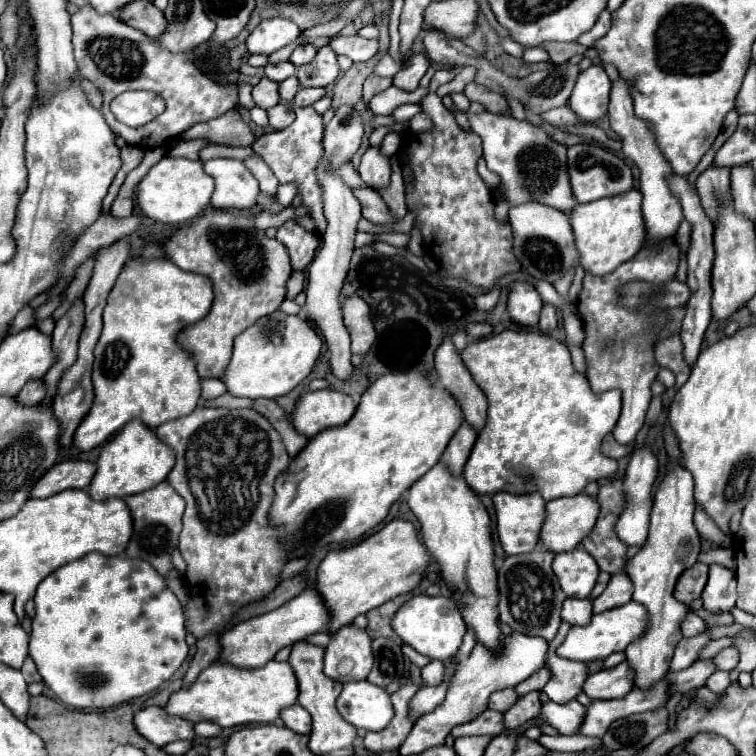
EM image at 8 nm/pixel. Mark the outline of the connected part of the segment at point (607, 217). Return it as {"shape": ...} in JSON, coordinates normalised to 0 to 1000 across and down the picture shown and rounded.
{"shape":[[[835,251],[819,262],[798,262],[771,272],[763,270],[755,280],[755,299],[769,354],[784,365],[808,362],[819,349],[835,344],[851,325],[853,296],[848,286],[848,254]]]}

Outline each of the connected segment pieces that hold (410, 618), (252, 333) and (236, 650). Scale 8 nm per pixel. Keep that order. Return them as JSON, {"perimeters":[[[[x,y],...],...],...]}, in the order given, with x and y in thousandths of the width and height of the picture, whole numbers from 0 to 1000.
{"perimeters":[[[[552,786],[552,788],[541,791],[522,810],[522,815],[517,820],[517,831],[536,852],[549,857],[554,865],[560,865],[570,873],[583,873],[583,876],[591,876],[604,865],[612,839],[618,833],[615,820],[612,820],[604,799],[597,791],[589,791],[589,788],[570,791],[565,786]]],[[[366,410],[343,421],[311,447],[308,471],[292,503],[300,511],[300,519],[308,524],[332,529],[369,526],[409,497],[417,476],[422,474],[425,455],[427,450],[422,447],[419,437],[401,418],[382,418]]],[[[403,778],[401,786],[385,791],[366,807],[329,817],[327,823],[313,825],[292,841],[292,876],[306,876],[316,884],[343,884],[351,881],[372,857],[385,854],[396,847],[403,847],[414,839],[433,836],[438,831],[438,810],[430,802],[430,794],[417,778]]]]}

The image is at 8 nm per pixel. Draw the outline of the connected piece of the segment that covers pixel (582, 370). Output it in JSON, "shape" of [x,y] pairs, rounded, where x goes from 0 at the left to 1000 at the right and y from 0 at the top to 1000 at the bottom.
{"shape":[[[755,458],[753,463],[755,463],[755,471],[758,471],[758,484],[761,484],[761,489],[763,489],[766,495],[776,497],[776,479],[774,479],[771,463],[769,463],[769,460],[761,460],[761,458]]]}

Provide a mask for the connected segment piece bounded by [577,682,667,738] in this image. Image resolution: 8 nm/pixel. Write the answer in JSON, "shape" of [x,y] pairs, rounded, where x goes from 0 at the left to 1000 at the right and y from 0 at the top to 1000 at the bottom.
{"shape":[[[877,902],[866,907],[861,918],[845,918],[845,913],[835,913],[829,921],[816,926],[784,926],[776,934],[776,944],[763,971],[798,976],[798,971],[813,952],[829,950],[835,944],[866,939],[866,934],[877,934],[877,929],[882,929],[882,918],[877,918]]]}

